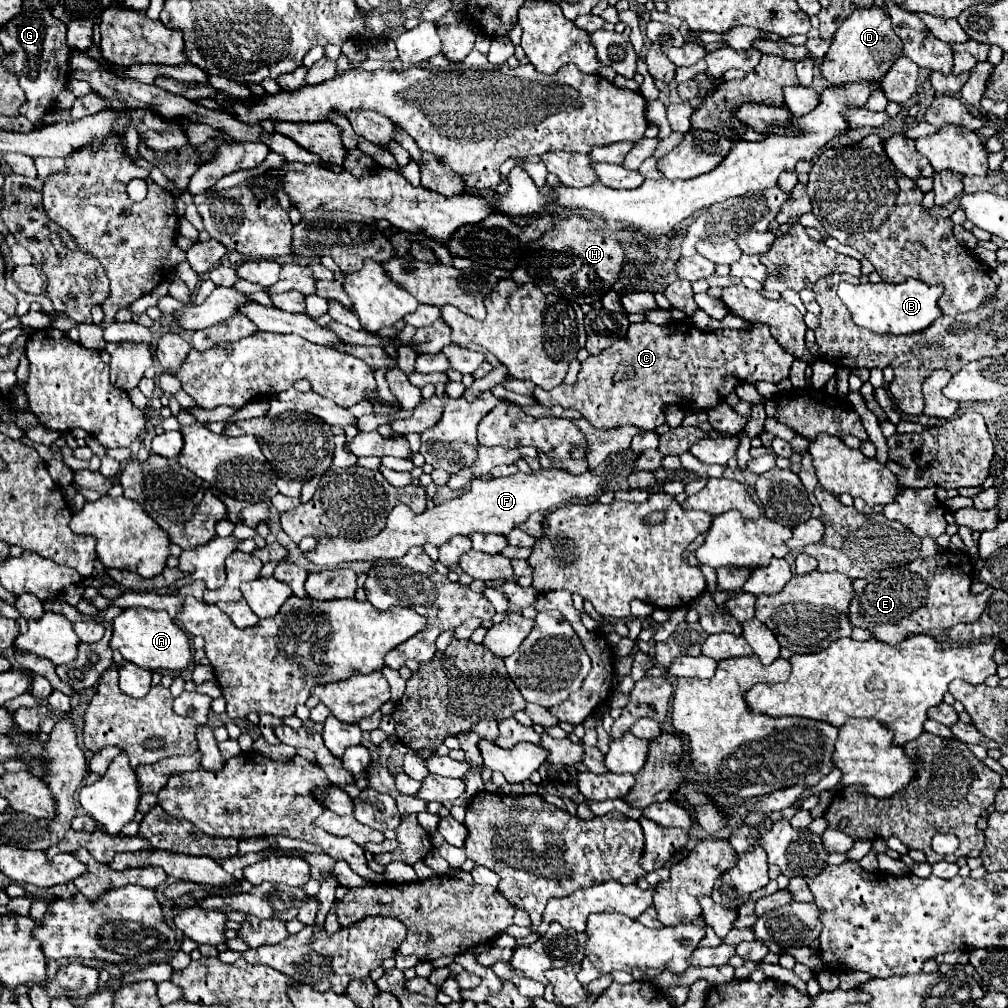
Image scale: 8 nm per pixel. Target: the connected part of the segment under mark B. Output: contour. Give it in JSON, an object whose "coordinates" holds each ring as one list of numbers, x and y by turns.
{"coordinates":[[906,280,900,284,888,284,888,282,880,282,880,284,846,284,842,282,838,286,838,296,844,302,844,306,848,308,852,320,860,326,860,328,868,328,872,332,880,332,880,334,916,334,922,332,924,328,928,328,938,316,940,310,936,308,938,298,942,296,940,286,930,286,918,280]]}

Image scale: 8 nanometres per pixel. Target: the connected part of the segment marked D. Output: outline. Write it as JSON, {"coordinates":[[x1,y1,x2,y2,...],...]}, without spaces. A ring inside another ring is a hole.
{"coordinates":[[878,6,854,10,836,30,836,36,822,60,822,76,830,86,846,86,852,82,880,82,892,64,902,56,900,40,892,32,890,16]]}

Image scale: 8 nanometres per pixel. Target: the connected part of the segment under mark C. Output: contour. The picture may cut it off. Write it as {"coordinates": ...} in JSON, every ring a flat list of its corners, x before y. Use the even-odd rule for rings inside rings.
{"coordinates":[[674,320,664,326,656,326,650,322,638,322,630,324,628,334,620,340,616,340,610,348,596,356,588,356,582,362,582,370,578,374,578,382,574,386,560,384,552,390,542,390,540,386,534,388,534,398,540,406,562,406,562,408,574,408,584,414,584,418,600,430,608,430,614,426,638,426,642,430,656,430,664,424,664,406,668,404,680,404,684,410,710,410,734,388,742,382,756,384,760,380,778,384,782,378,788,378,790,366,794,362,794,356,772,340,772,334,764,324,754,324,752,332,742,330,716,330,716,332,702,332,698,330,690,320]]}

